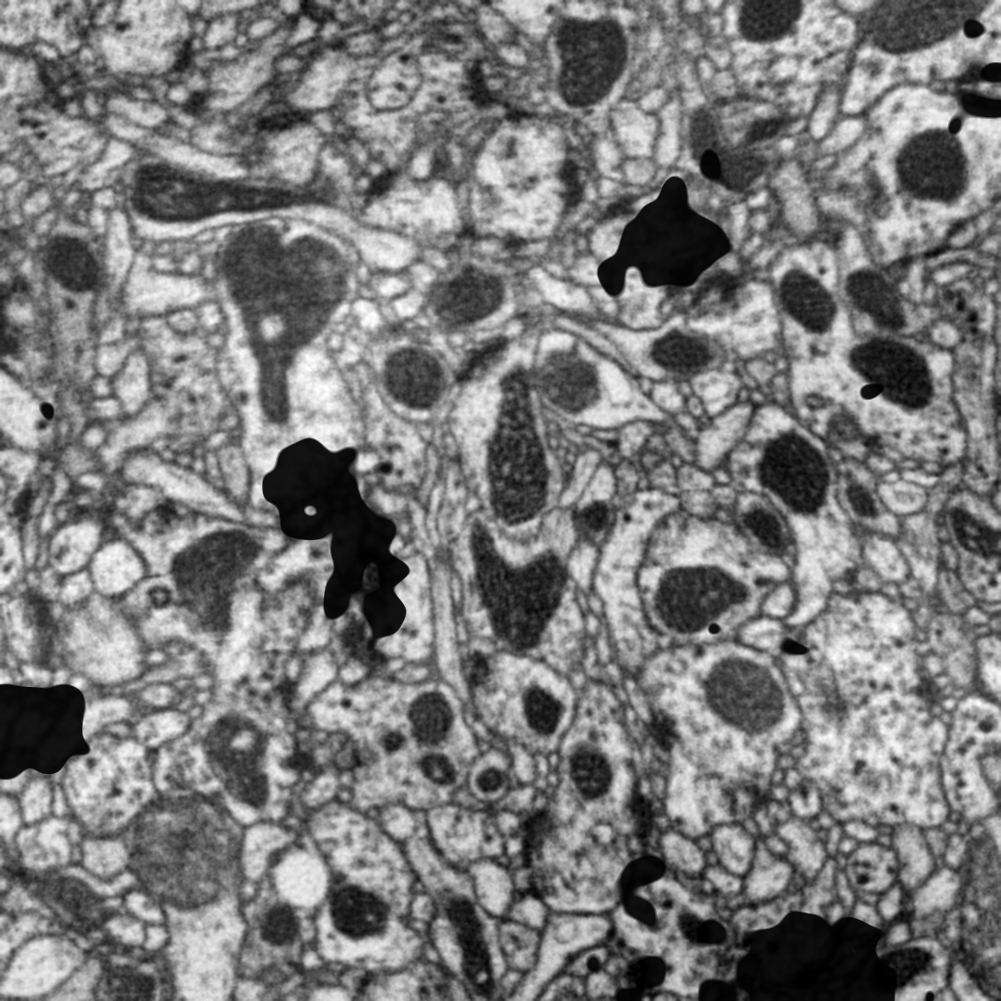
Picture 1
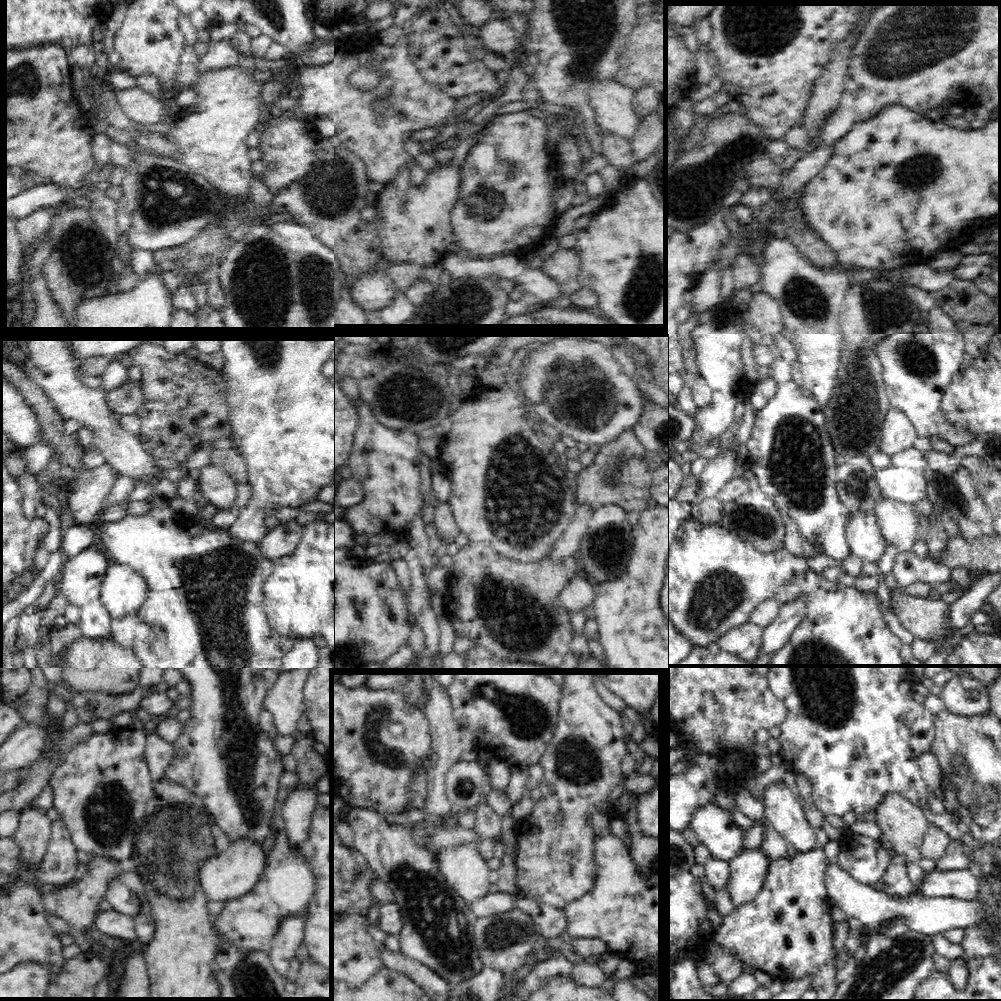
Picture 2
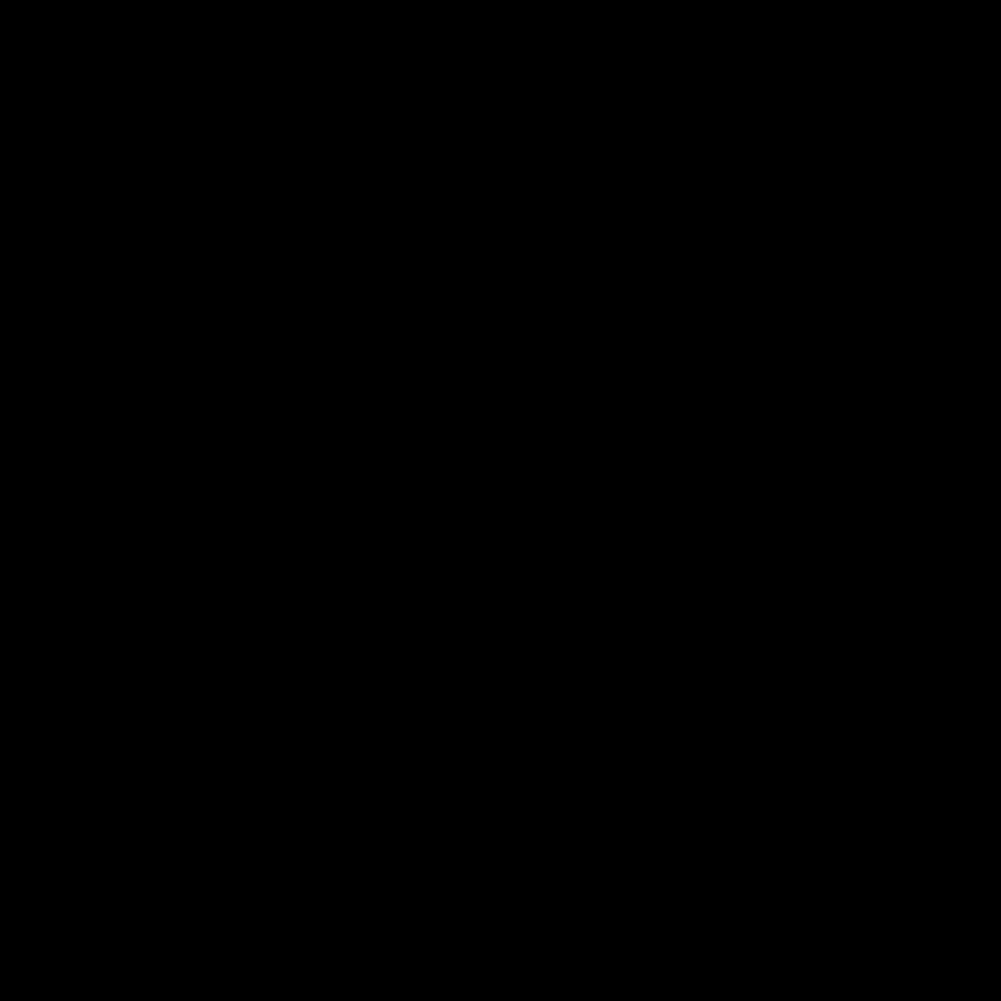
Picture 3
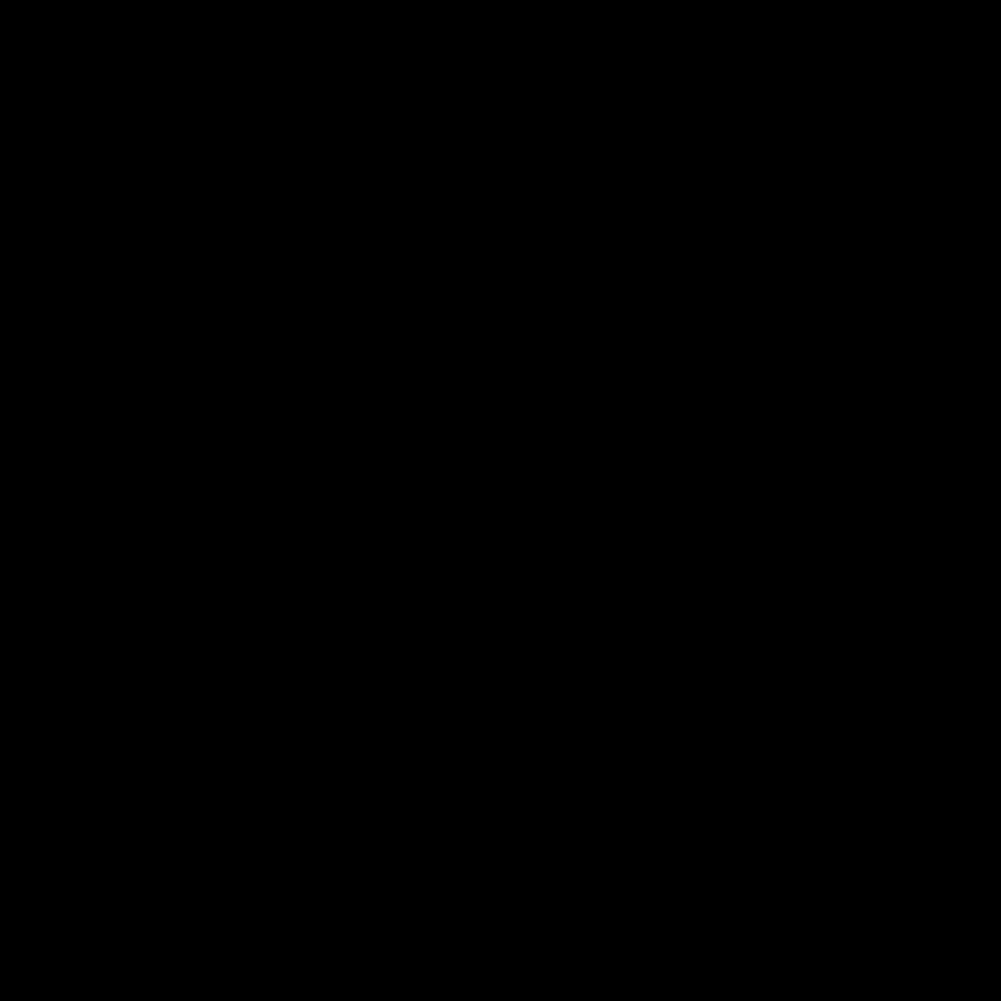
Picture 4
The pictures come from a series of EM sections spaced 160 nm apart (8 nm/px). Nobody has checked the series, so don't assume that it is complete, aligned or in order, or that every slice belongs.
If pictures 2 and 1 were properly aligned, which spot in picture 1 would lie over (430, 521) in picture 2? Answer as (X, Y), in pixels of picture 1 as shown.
(435, 515)

